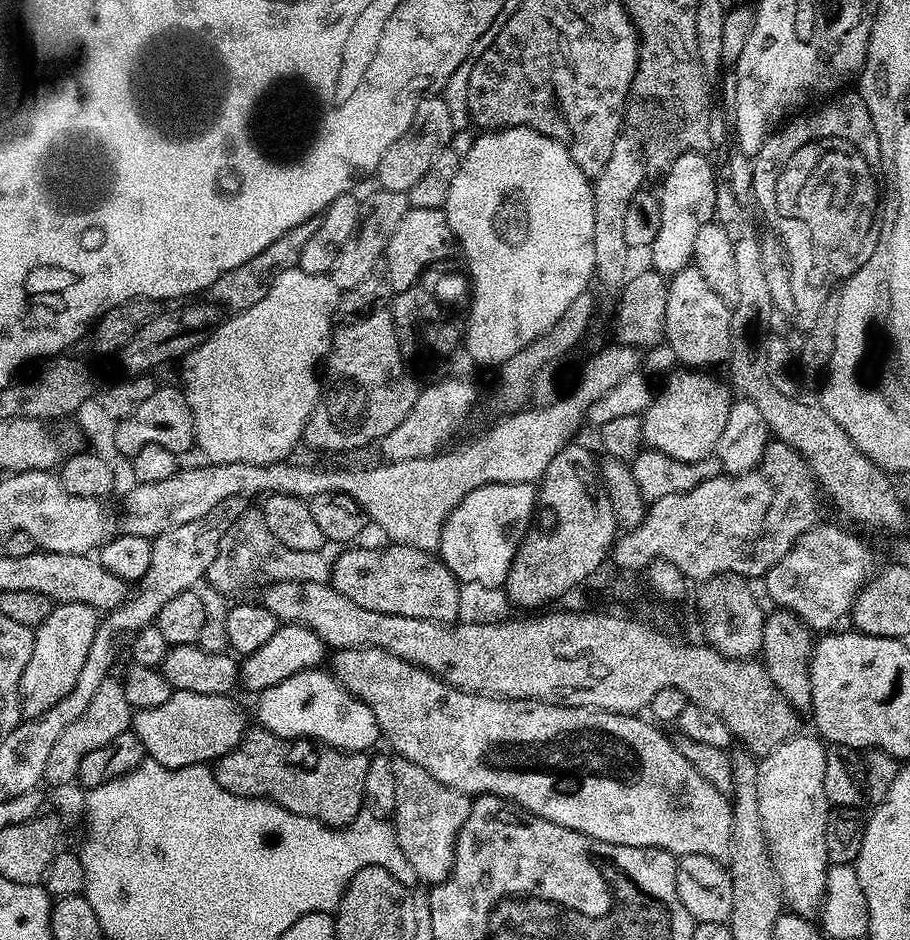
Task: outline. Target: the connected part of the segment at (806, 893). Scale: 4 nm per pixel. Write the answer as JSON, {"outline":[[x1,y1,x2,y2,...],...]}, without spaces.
{"outline":[[797,734,782,742,770,754,766,754,756,765,758,770,758,814,762,814,762,830,768,840,772,854,772,869,776,871,776,882,787,911,797,916,812,918,820,911,824,899,826,874,829,870,826,854,826,818,830,811,823,771,826,770,826,748,815,735]]}

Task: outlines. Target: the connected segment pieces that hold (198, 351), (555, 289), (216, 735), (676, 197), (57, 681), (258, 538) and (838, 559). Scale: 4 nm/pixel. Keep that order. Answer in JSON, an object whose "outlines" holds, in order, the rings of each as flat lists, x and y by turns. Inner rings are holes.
{"outlines":[[[298,266,291,268,282,274,278,274,278,278,272,283,266,298,262,298,262,302,258,302,241,312,229,315,194,351,189,352,187,356,183,357,182,363,179,365,179,367,181,366,181,382,179,381,179,383,182,385,184,397,190,406,192,417,194,418,194,426,196,427,195,447,197,449,201,448,208,455,207,459,211,463,250,462,251,464,279,464,291,457,288,455,295,450,296,443,298,445,301,443,306,422,318,402,316,391,318,385,314,382,312,376,316,369,320,368,322,361,328,355,328,349,332,346,332,333,334,331,332,319,338,316,341,295,342,290,338,286,334,286,331,275,306,274]],[[501,128,499,130,488,130,473,142,468,148,468,153,463,153,460,169,458,174,454,174,454,182,450,185,450,198,446,198,443,210,448,216,450,222,450,230,456,235,459,247,462,249,462,256,468,259,467,275,470,277,470,309,472,313,468,316,468,337,465,338,464,344,468,347,468,352,480,364,493,364,499,366,504,364,510,358,514,358,514,354,518,354,520,350,525,348,530,342,534,342,534,338,541,336,546,330,550,330,550,326,554,326,554,322,558,322,558,318,562,318,562,314,566,314,566,309,569,308,570,302,574,302,574,298,578,298,578,294,589,291,590,285,593,283,594,273,596,271,596,263,594,262,594,198,592,197,592,184,589,176,574,162,574,158,570,158,570,154,566,150,566,146,562,146,554,138,544,136,541,132,535,132,532,128]],[[173,691,162,706,133,711,131,731,142,742,147,759,157,760,162,766,207,765,238,747,244,733,249,731,248,716,234,697]],[[687,152,663,173,664,185,658,188,662,226,658,230,658,238,654,238,650,255,652,255,651,267,666,278,672,277,675,272,680,272,692,264,698,230,713,223,716,215,718,181,708,158,703,152]],[[57,603,46,622,35,629,34,650,20,679,20,703,29,717,44,716,50,706,62,702,62,698,74,690,78,674,82,674,82,666,86,662,86,654,90,654,97,623,97,609,89,604]],[[245,510,226,530,222,546,218,546,218,558,210,566,206,580,220,592,240,592,244,584,267,586,278,582,318,582,327,584,332,578,331,559,324,557,323,551,290,550,274,538,270,526,266,526,263,511]],[[820,522,794,542,786,558,762,577,762,584,777,609,794,613,813,633,824,634,851,613,856,596,873,576,871,550,852,533]]]}

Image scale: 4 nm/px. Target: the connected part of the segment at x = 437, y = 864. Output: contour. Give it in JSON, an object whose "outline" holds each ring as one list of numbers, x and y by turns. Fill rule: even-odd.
{"outline":[[395,757,392,765,395,792,392,825,403,856,409,859,421,883,440,884,452,872,457,836,472,809,471,797,438,782,424,767,404,757]]}

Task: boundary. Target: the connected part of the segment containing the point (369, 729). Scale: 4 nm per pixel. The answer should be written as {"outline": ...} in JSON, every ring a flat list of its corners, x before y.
{"outline":[[308,668,259,693,257,700,260,701,256,704,259,727,279,736,307,738,327,744,329,748,367,753,368,748,374,747,376,740,381,739,374,710,346,691,335,675,325,672]]}

